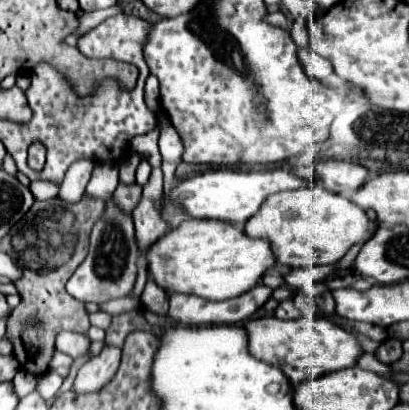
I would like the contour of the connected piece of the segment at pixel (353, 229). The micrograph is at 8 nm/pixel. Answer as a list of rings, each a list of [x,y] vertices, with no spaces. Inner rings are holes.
[[[314,185],[270,195],[262,203],[260,211],[252,215],[244,227],[248,237],[266,239],[270,243],[278,265],[290,267],[338,263],[354,243],[368,241],[374,231],[376,223],[370,223],[360,207],[336,193],[322,191]]]

